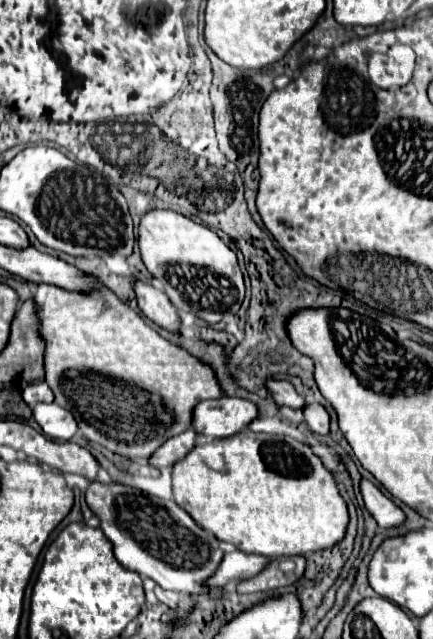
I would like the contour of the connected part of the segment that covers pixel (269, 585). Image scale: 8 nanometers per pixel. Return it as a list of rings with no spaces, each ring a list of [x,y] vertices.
[[[294,556],[288,560],[284,558],[284,568],[280,566],[280,560],[274,560],[274,564],[270,564],[266,572],[260,572],[258,576],[254,576],[254,580],[246,580],[238,584],[238,592],[252,594],[252,592],[268,592],[282,586],[290,586],[304,576],[304,568],[306,568],[304,556]]]

